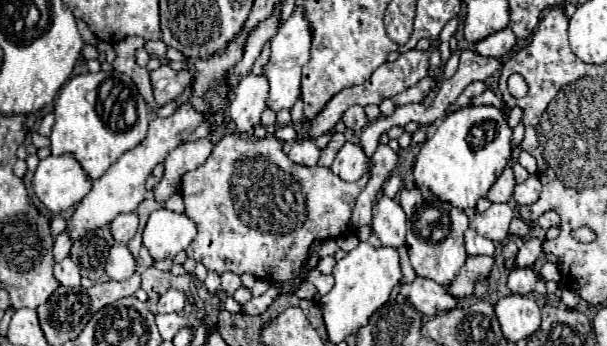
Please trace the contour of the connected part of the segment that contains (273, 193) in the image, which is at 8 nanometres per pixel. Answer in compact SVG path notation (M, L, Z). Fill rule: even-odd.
M228 134L224 136L212 150L212 154L208 156L208 160L198 166L194 172L186 172L182 176L182 184L180 184L180 194L184 198L184 204L186 204L186 214L198 224L198 236L196 240L188 246L186 254L188 258L196 260L196 262L202 262L208 270L214 270L218 274L226 272L226 270L232 270L236 274L244 274L244 272L250 272L254 278L260 278L260 280L272 280L272 282L286 282L290 280L292 282L292 288L298 288L300 284L300 278L296 278L296 274L300 272L300 266L304 262L304 258L308 256L308 250L312 244L316 242L322 242L322 240L328 240L328 238L336 238L336 236L342 236L342 234L348 234L350 232L350 210L358 198L358 194L364 190L364 186L368 184L368 178L370 178L370 172L366 172L358 182L344 182L340 180L338 176L334 176L328 168L320 168L320 166L314 166L314 168L308 168L308 166L300 166L300 164L294 164L288 160L288 156L282 152L282 142L276 140L274 136L266 136L262 140L256 140L256 138L242 138L240 134Z

